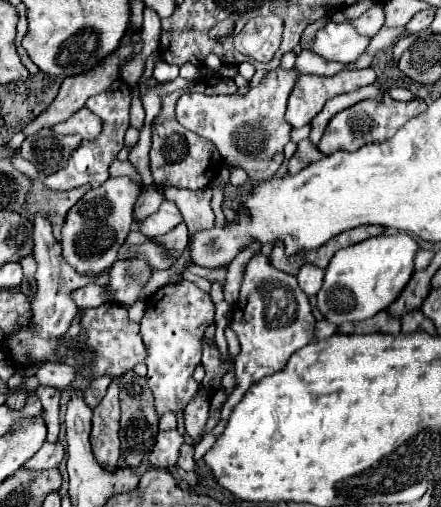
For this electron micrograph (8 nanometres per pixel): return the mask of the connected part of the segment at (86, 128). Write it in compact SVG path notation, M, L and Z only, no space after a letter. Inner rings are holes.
M82 107L70 119L54 125L52 129L58 135L74 135L74 133L80 133L84 141L92 141L102 131L102 121L100 121L98 115L94 115L92 111L88 111L86 107Z

